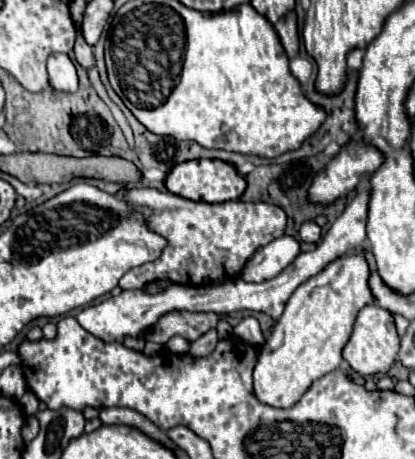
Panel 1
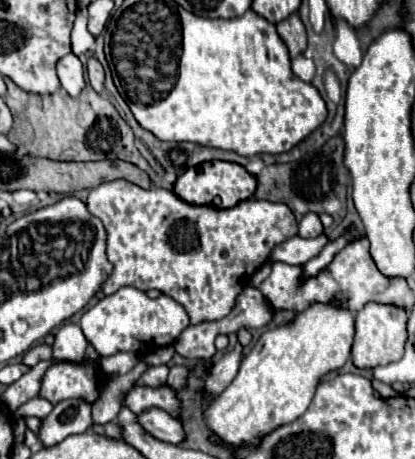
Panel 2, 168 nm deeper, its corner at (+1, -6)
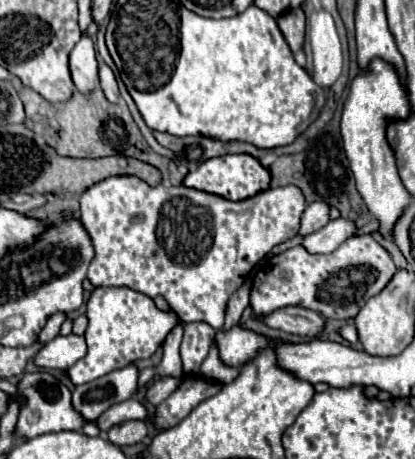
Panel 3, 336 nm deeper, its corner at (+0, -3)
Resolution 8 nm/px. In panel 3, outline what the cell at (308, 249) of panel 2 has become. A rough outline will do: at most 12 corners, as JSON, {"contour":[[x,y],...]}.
{"contour":[[334,219],[304,237],[310,253],[332,253],[358,227],[350,219]]}

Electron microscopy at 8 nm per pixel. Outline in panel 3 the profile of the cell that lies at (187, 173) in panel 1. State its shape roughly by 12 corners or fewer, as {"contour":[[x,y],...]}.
{"contour":[[252,155],[204,161],[186,187],[242,201],[270,187]]}

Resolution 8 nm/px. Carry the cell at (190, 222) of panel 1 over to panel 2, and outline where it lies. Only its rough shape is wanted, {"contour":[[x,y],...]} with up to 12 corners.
{"contour":[[127,180],[91,190],[115,270],[219,320],[297,234],[285,204],[191,206]]}

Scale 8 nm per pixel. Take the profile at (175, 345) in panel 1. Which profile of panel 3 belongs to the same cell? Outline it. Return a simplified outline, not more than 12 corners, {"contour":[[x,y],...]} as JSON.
{"contour":[[134,365],[74,387],[72,403],[84,419],[108,407],[138,389]]}

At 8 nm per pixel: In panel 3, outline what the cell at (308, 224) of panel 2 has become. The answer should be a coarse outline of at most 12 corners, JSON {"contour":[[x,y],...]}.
{"contour":[[324,201],[310,203],[302,215],[300,235],[310,235],[330,221]]}

